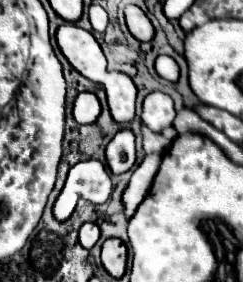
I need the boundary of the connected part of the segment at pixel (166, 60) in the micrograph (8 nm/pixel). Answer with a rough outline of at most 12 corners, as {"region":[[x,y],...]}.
{"region":[[159,56],[155,70],[161,78],[175,82],[179,66],[171,56]]}

